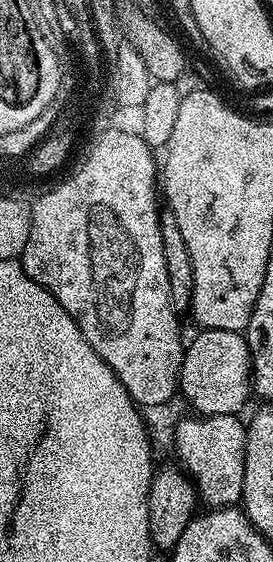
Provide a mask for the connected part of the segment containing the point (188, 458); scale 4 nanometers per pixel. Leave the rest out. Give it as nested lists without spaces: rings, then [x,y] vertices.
[[[191,415],[176,425],[176,457],[195,485],[199,500],[214,509],[236,507],[242,501],[246,425],[236,415]]]

